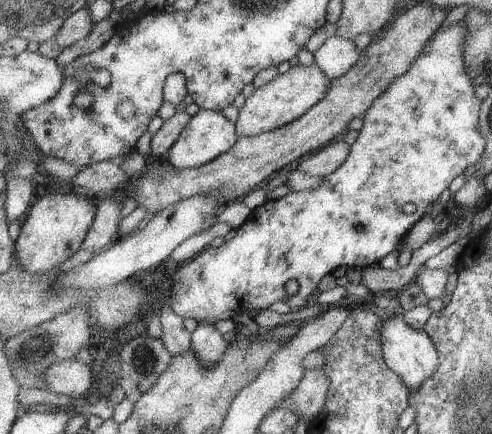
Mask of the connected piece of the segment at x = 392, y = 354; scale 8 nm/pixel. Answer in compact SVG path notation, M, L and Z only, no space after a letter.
M401 311L395 317L385 321L381 340L384 361L387 361L390 369L403 377L412 393L415 389L420 389L439 369L440 353L438 353L435 341L425 330L414 329L408 325Z

